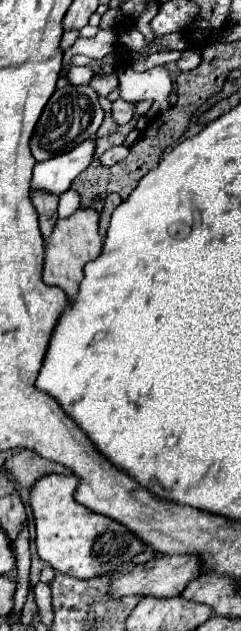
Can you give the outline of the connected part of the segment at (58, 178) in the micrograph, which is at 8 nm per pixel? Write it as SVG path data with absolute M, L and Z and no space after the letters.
M84 140L72 152L66 152L64 156L56 156L46 162L38 162L34 166L34 176L32 176L32 188L52 192L52 194L62 194L70 188L72 180L88 168L92 162L96 148L96 140Z

